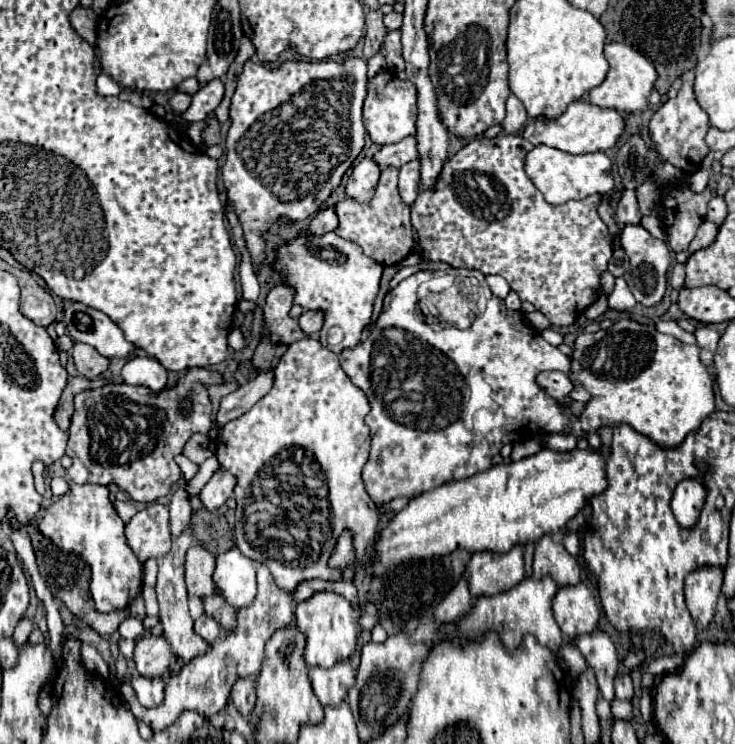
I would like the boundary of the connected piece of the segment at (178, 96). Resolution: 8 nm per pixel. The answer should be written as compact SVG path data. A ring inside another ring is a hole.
M173 93L173 97L169 99L169 105L173 111L185 111L191 103L191 97L185 93Z

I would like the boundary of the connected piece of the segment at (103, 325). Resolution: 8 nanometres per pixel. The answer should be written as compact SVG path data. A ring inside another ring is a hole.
M83 303L65 307L65 327L73 341L95 347L107 359L127 359L135 353L135 345L123 337L123 331L101 311Z

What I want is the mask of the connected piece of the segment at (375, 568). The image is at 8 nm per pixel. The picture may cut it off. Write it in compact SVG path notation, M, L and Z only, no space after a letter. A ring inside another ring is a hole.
M541 449L539 453L525 457L521 461L511 461L495 465L487 471L475 473L473 477L443 483L431 491L425 491L409 501L409 505L397 511L385 529L379 533L379 539L371 545L371 559L365 563L365 569L371 577L383 577L389 567L413 561L413 559L431 559L453 553L455 549L477 551L497 551L507 553L513 545L525 545L529 541L539 541L547 533L559 533L567 523L585 507L591 497L597 497L607 489L607 453L599 449L579 449L573 451L555 451Z

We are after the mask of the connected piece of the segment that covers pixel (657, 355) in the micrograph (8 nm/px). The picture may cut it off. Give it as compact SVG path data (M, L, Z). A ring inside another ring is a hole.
M623 319L613 323L609 329L601 329L597 333L581 333L575 339L575 353L571 357L573 373L565 375L561 371L545 371L537 377L537 383L559 403L565 403L569 391L573 389L571 379L579 379L583 387L591 393L591 401L587 403L583 415L573 419L573 433L583 435L585 431L595 433L601 425L619 425L627 423L635 431L651 437L657 445L671 447L679 445L687 433L699 429L701 421L715 411L713 399L713 379L707 367L699 359L699 347L687 345L673 335L663 335L655 331L653 325L643 325L631 319Z

